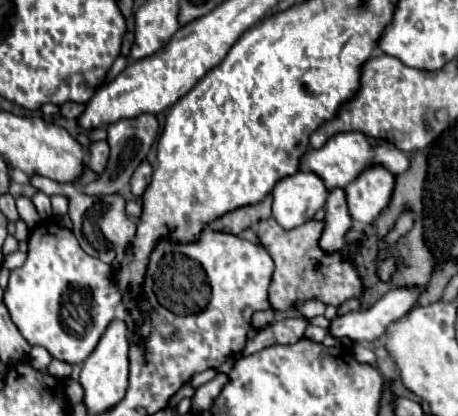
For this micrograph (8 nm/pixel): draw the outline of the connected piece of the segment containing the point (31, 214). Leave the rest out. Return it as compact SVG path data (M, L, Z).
M19 197L17 199L17 211L19 211L21 219L27 223L29 229L33 229L33 227L37 227L41 223L41 217L39 217L39 213L37 213L37 209L31 203L29 197Z

